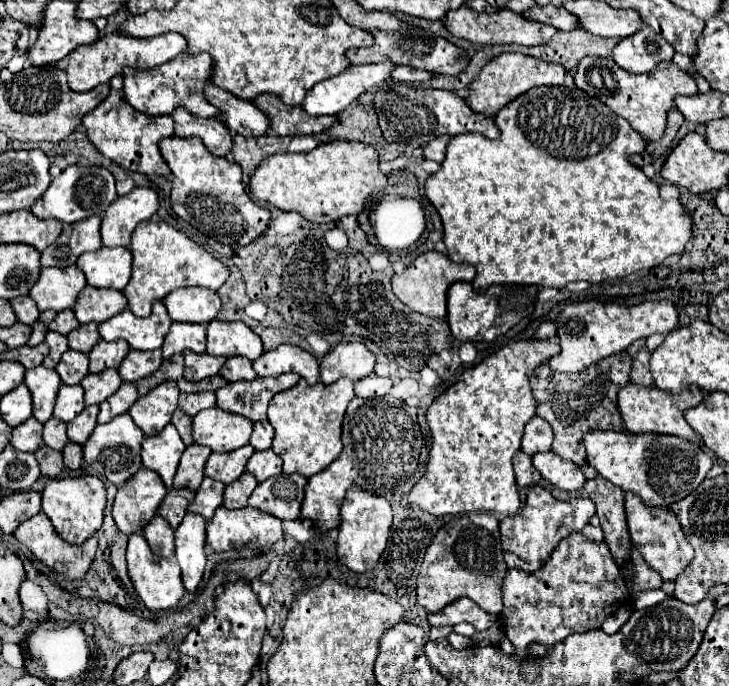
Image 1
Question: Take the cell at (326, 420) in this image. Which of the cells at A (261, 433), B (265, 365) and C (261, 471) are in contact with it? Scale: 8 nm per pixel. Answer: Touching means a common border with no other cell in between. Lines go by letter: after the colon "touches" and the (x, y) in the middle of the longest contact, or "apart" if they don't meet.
A: touches (274, 432)
B: touches (309, 382)
C: touches (279, 457)

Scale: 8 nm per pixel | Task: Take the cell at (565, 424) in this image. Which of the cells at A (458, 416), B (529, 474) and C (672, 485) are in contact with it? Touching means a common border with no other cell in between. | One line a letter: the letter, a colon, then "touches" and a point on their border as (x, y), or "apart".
A: touches (531, 388)
B: apart
C: touches (597, 430)

